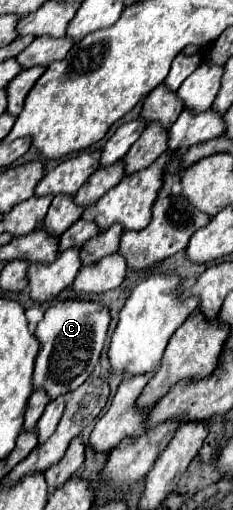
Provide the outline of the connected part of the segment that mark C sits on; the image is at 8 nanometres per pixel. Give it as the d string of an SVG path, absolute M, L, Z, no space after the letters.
M62 299L50 305L44 319L36 327L36 337L42 345L36 367L34 367L34 387L44 387L50 399L70 393L80 387L96 369L100 353L106 343L106 333L110 327L110 313L100 301L90 299Z

